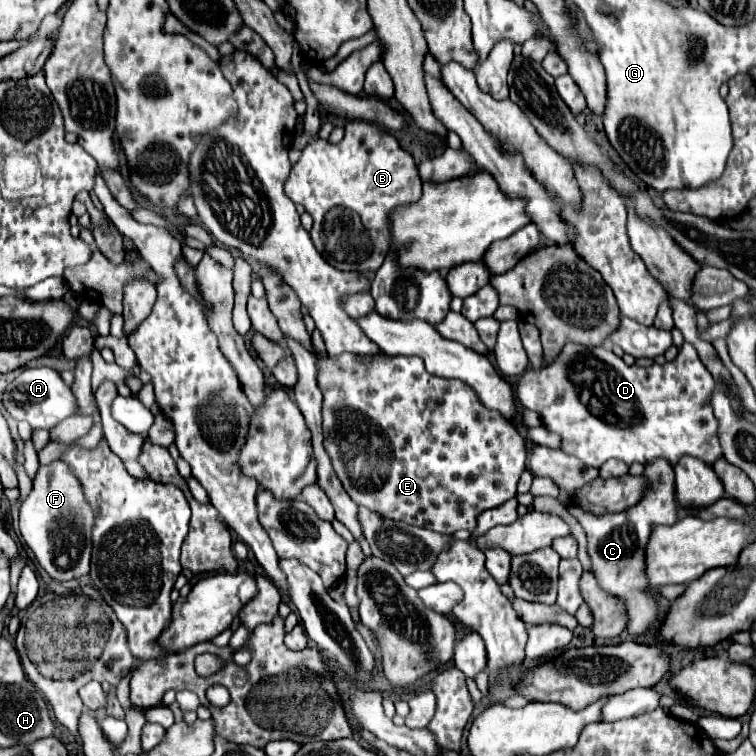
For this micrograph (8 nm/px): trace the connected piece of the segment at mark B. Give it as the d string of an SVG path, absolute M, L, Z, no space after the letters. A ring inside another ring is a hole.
M352 120L346 124L342 142L330 144L328 140L318 138L304 148L300 160L288 174L284 192L294 204L302 204L304 210L312 216L314 226L310 230L310 236L316 250L328 264L338 270L350 272L376 272L390 250L390 210L398 204L418 200L422 196L422 182L414 158L400 148L398 140L384 126L364 120Z

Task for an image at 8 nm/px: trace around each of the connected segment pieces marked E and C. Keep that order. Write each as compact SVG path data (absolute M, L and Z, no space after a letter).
M260 266L266 286L266 300L278 320L280 330L300 342L316 358L318 386L322 390L322 428L324 448L332 460L332 468L340 478L348 496L368 510L384 518L428 528L438 534L454 534L456 530L476 530L476 518L484 510L496 508L516 496L516 484L526 470L526 442L512 422L478 404L472 388L458 380L442 380L426 372L418 356L358 356L344 352L340 356L320 356L304 326L298 296L270 266Z
M652 460L650 464L646 464L644 478L646 478L646 490L642 498L638 500L638 504L618 514L592 516L592 514L582 512L580 508L574 508L570 498L564 498L568 510L578 518L578 522L588 534L588 554L592 558L592 568L594 568L594 574L600 586L606 592L624 598L628 606L630 620L628 620L626 634L630 638L642 638L644 632L654 628L660 620L656 616L656 598L644 592L644 590L650 590L652 586L648 586L646 576L642 576L644 550L646 550L646 540L650 538L650 530L656 524L674 524L678 520L678 500L676 500L672 466L666 464L664 460Z

